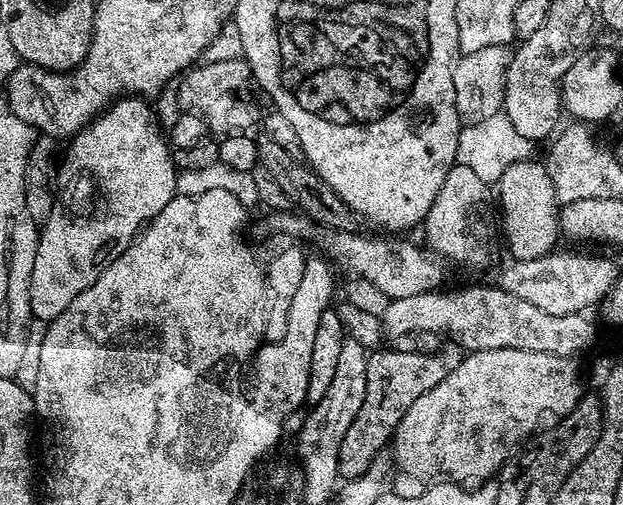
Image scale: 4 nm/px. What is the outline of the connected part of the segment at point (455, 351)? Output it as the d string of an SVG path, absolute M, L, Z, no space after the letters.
M447 342L440 353L422 355L419 351L382 351L374 349L366 356L366 384L364 385L364 401L360 405L360 413L356 413L356 421L348 425L348 433L344 433L344 441L340 441L338 454L338 473L343 480L355 479L372 465L387 444L391 442L398 422L408 413L412 401L428 389L440 385L456 365L464 358L464 351L457 342Z

